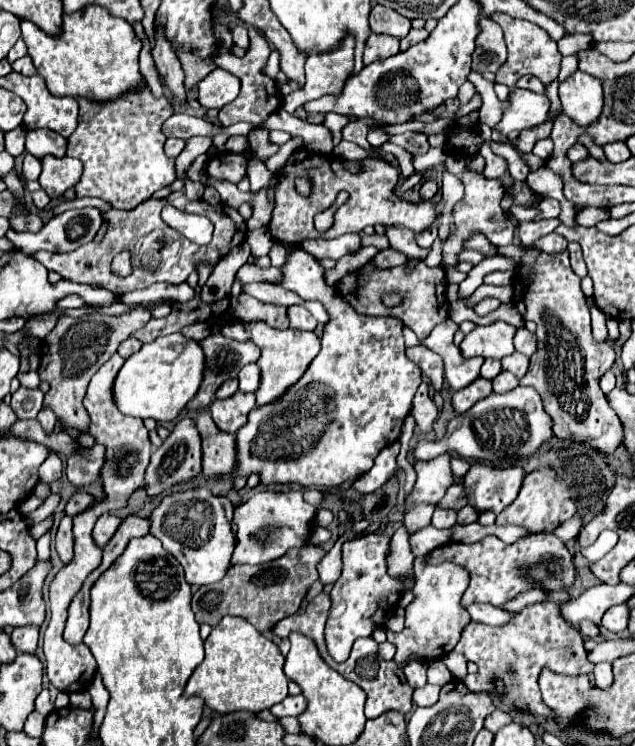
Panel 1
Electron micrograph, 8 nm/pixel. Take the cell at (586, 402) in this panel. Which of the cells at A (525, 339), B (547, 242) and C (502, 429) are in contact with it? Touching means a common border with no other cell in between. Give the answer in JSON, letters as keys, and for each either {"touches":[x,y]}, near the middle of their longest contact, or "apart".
{"A":{"touches":[536,345]},"B":{"touches":[553,253]},"C":{"touches":[542,404]}}

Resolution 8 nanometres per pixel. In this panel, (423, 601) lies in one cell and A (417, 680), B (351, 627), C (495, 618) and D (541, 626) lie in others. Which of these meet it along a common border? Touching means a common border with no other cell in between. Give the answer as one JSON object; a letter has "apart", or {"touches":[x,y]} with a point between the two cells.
{"A":{"touches":[417,658]},"B":{"touches":[414,582]},"C":{"touches":[469,614]},"D":{"touches":[461,635]}}

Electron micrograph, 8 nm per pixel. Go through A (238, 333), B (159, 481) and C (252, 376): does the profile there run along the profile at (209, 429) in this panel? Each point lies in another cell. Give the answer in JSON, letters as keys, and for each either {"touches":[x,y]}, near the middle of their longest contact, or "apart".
{"A":"apart","B":{"touches":[200,443]},"C":"apart"}

